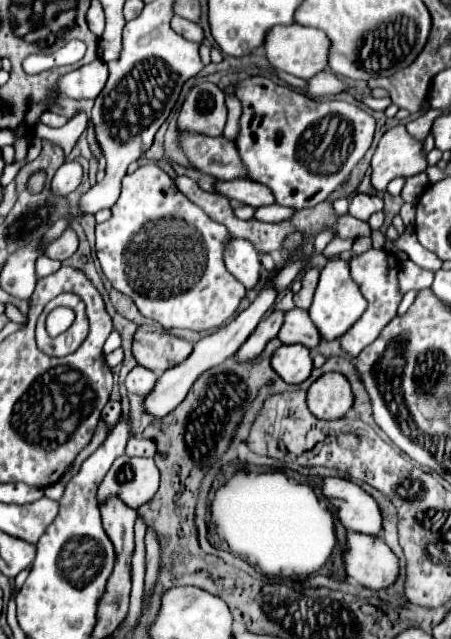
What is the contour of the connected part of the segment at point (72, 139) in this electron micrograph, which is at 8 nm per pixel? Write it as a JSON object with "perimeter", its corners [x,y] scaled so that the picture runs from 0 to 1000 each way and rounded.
{"perimeter":[[[180,174],[149,196],[131,199],[131,202],[113,202],[113,199],[104,199],[95,192],[82,192],[82,199],[73,202],[78,205],[73,211],[82,218],[109,218],[109,221],[135,227],[142,243],[151,244],[157,239],[157,233],[162,233],[162,227],[171,224],[171,218],[180,214],[180,208],[188,205],[193,192],[197,192],[197,183]]]}

